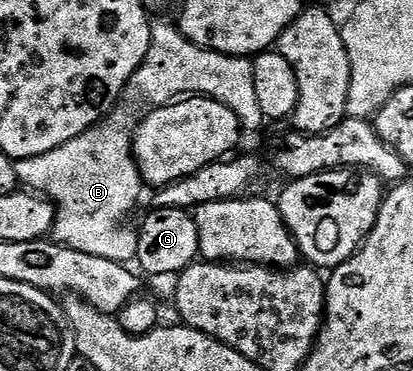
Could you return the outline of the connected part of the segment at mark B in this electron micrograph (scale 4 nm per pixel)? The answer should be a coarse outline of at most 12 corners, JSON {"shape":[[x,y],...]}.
{"shape":[[154,22],[124,98],[79,137],[16,164],[57,208],[51,232],[128,264],[147,109],[208,97],[267,123],[248,58]]}

